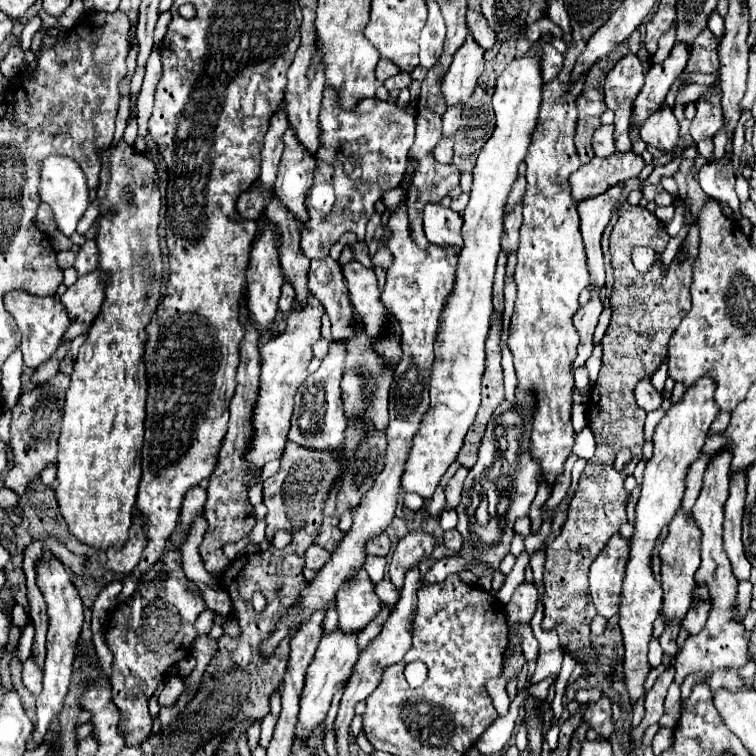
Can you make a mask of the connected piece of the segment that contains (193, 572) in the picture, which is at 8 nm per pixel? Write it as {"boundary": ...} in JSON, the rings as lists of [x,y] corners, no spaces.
{"boundary":[[[204,516],[198,518],[194,522],[194,528],[190,530],[190,536],[188,540],[184,542],[182,546],[182,568],[184,568],[184,574],[188,576],[188,580],[194,580],[194,582],[204,582],[208,586],[214,586],[218,588],[218,578],[210,572],[206,572],[204,564],[200,562],[200,554],[198,554],[198,546],[204,538],[204,532],[206,532],[206,520]]]}

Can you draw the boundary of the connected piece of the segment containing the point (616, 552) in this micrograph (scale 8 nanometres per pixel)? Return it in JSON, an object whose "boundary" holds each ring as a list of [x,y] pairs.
{"boundary":[[[614,534],[604,552],[589,569],[589,588],[600,616],[610,620],[620,608],[620,588],[624,580],[624,564],[628,562],[628,542]]]}

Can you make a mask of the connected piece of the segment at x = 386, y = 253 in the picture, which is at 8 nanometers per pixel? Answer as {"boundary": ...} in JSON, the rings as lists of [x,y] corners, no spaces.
{"boundary":[[[384,246],[384,248],[378,248],[378,252],[376,252],[376,256],[372,258],[372,262],[374,262],[374,266],[382,266],[384,270],[386,268],[390,268],[390,264],[392,264],[392,256],[390,256],[390,250]]]}

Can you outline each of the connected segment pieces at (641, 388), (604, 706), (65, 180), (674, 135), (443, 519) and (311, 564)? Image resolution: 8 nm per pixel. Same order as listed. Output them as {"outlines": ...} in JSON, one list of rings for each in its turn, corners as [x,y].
{"outlines":[[[[650,376],[644,378],[644,380],[640,380],[640,384],[636,384],[634,394],[636,394],[636,402],[638,402],[646,412],[652,412],[652,410],[660,408],[662,394],[652,386],[652,378],[650,378]]],[[[602,696],[598,702],[588,704],[588,708],[582,714],[584,722],[588,722],[598,736],[610,738],[614,732],[614,722],[612,722],[612,710],[610,710],[610,700]]],[[[52,154],[52,156],[44,158],[40,174],[42,174],[40,198],[42,198],[42,202],[50,204],[52,212],[54,212],[54,220],[58,224],[58,230],[64,232],[66,236],[70,236],[72,232],[76,232],[76,224],[82,218],[84,210],[88,208],[86,176],[76,160],[72,160],[68,156],[60,156],[60,154]]],[[[664,102],[664,108],[658,108],[654,116],[648,116],[644,128],[640,128],[640,138],[648,146],[656,146],[658,150],[672,152],[678,140],[678,120],[672,114],[672,108]]],[[[444,510],[444,512],[440,514],[440,528],[442,528],[442,530],[456,528],[456,522],[458,522],[456,510]]],[[[312,544],[312,546],[306,550],[306,568],[310,568],[310,570],[316,570],[316,572],[318,572],[318,570],[326,564],[328,556],[330,556],[330,552],[326,552],[324,548],[320,548],[320,546]]]]}

